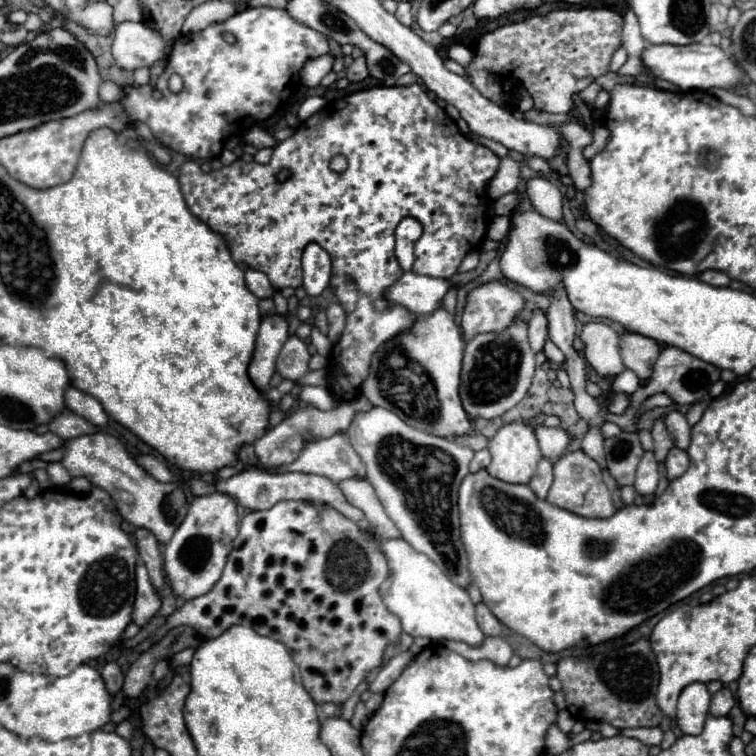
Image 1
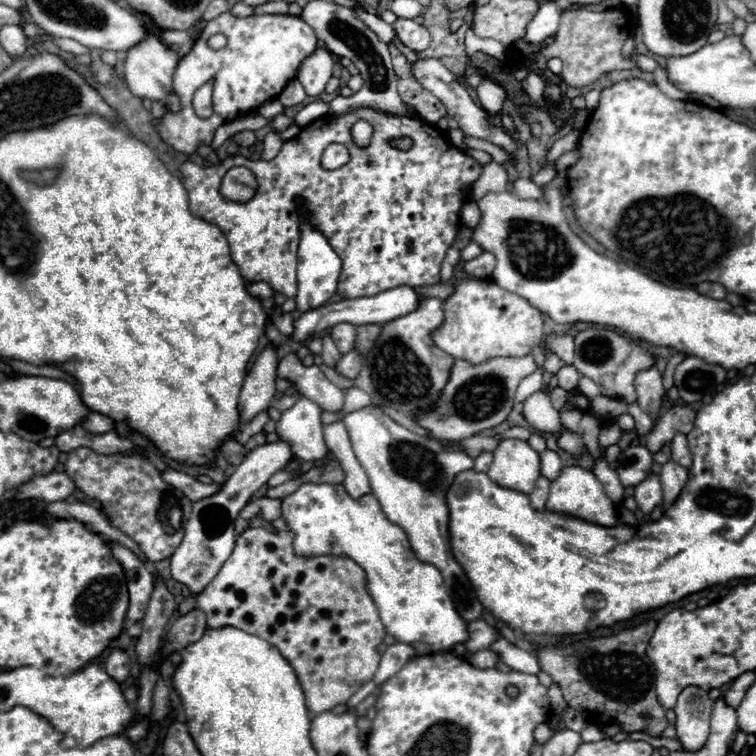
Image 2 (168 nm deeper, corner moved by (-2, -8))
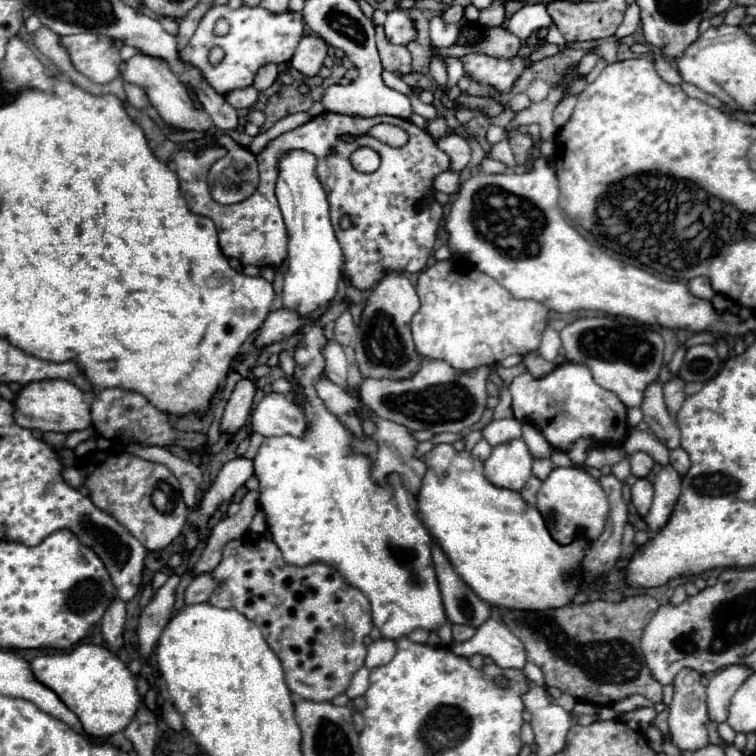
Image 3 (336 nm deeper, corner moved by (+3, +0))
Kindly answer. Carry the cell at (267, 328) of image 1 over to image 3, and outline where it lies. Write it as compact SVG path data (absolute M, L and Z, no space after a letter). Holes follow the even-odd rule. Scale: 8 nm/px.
M241 379L237 383L237 387L233 389L233 393L227 401L227 407L223 411L221 425L219 425L221 433L235 435L237 431L241 431L245 427L249 413L251 413L253 397L255 397L255 383L251 383L249 379Z

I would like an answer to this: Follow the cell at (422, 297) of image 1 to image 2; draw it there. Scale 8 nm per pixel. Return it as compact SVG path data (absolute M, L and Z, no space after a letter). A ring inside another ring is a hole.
M400 285L394 289L382 291L378 295L372 295L372 297L358 297L358 299L344 299L344 301L336 301L336 303L326 303L318 309L302 313L302 317L294 321L294 335L292 337L294 337L294 341L306 341L312 335L318 335L326 329L332 329L338 323L352 323L352 325L378 323L378 325L384 325L384 323L390 323L392 319L398 319L398 317L404 317L404 315L416 311L416 307L420 305L420 299L424 299L424 297L416 289L412 289L408 285Z

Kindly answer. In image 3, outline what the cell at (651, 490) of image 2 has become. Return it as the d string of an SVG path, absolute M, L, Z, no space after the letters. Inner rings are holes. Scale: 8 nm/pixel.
M637 479L637 483L631 487L631 501L637 513L645 517L653 501L653 485L649 483L649 479Z

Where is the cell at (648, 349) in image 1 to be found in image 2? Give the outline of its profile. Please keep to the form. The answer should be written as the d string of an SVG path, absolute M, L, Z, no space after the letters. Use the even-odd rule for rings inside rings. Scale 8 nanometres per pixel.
M650 367L650 369L644 369L636 375L636 393L638 393L638 399L636 403L640 405L642 411L648 411L652 415L652 419L658 419L658 411L662 407L662 401L664 401L664 387L662 387L662 375L656 367Z

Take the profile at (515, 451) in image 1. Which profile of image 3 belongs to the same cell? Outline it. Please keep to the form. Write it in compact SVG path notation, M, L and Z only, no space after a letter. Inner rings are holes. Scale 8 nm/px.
M513 439L493 447L491 457L485 461L487 481L495 487L521 491L531 477L533 457L523 439Z

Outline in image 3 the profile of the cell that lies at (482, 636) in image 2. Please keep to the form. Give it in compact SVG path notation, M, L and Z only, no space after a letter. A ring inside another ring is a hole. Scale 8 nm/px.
M453 625L453 643L461 643L471 639L475 633L475 629L471 627L463 627L463 625Z

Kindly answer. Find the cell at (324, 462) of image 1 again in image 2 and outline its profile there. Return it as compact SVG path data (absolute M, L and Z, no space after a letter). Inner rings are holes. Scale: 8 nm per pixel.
M300 397L294 407L286 409L276 427L280 439L292 445L294 457L324 465L330 459L330 449L322 435L322 409L306 397Z

